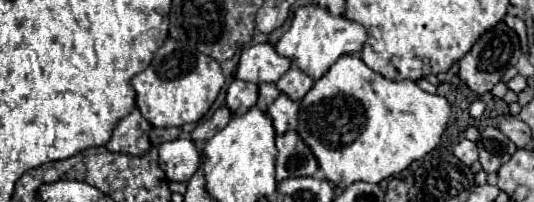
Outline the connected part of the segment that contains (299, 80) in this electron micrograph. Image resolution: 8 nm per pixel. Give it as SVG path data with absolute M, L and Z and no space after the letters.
M291 66L287 70L287 74L283 74L283 78L279 78L279 82L275 84L279 88L281 94L289 96L293 102L301 102L301 98L309 92L309 88L313 86L313 80L303 74L299 68Z

